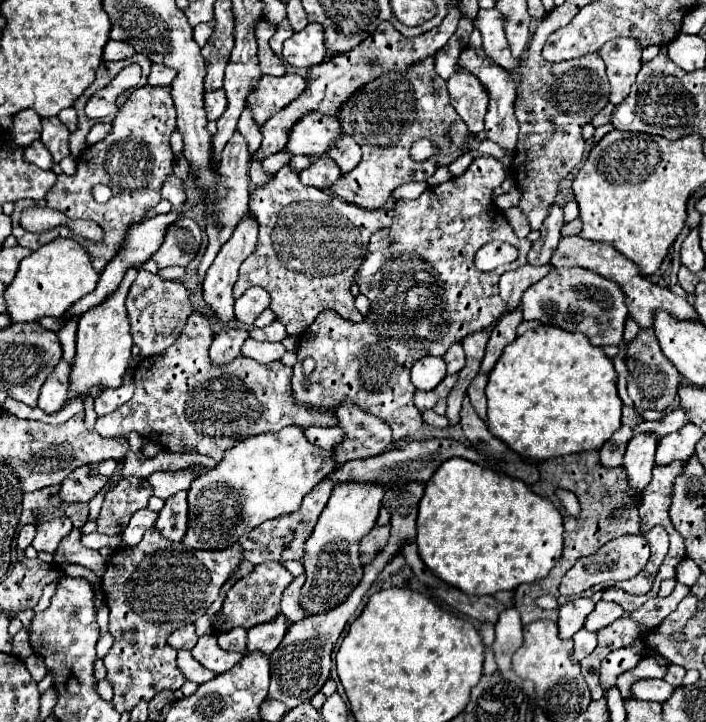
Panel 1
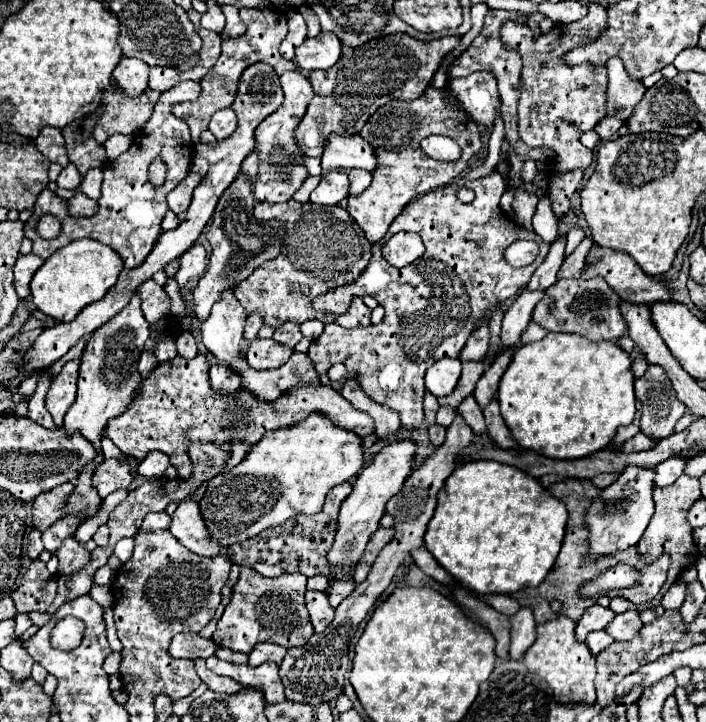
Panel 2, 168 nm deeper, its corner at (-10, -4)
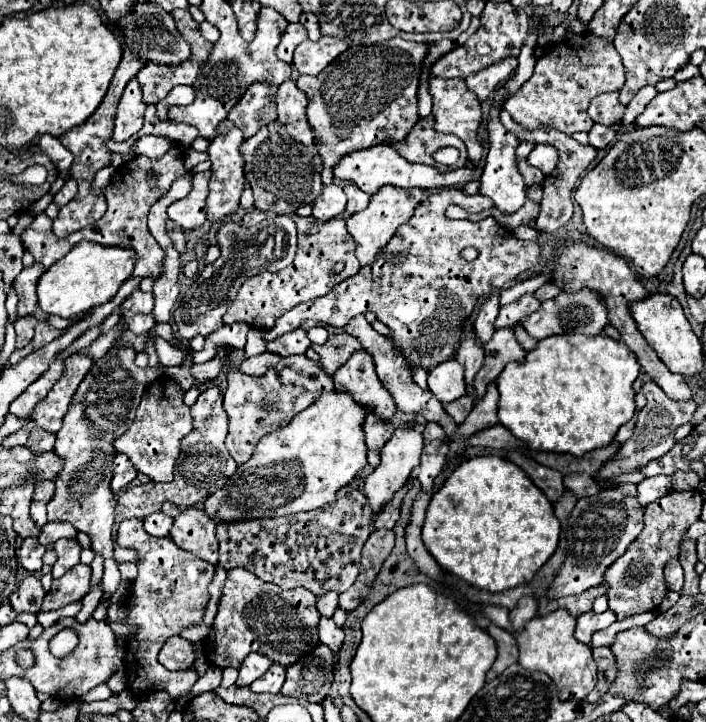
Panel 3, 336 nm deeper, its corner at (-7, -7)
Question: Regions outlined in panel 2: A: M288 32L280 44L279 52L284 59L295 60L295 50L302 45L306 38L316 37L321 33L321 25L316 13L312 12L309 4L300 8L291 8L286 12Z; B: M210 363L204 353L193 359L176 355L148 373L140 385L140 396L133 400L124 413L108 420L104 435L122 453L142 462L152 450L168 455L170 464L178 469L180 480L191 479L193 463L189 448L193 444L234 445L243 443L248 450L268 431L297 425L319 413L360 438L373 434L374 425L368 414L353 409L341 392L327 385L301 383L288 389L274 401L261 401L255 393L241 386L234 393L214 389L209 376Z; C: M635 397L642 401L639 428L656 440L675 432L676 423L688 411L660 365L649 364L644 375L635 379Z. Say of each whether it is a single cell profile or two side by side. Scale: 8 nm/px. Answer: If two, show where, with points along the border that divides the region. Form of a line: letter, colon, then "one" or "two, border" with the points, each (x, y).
A: two, border (297, 9), (306, 25), (307, 37)
B: one
C: one

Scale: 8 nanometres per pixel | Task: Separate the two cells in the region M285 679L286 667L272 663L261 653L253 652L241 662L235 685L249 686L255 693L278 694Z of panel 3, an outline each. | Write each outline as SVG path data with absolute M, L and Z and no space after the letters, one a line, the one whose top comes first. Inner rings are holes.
M253 652L249 654L243 659L243 662L241 662L235 685L237 687L250 687L255 680L261 678L261 676L269 670L270 666L272 666L271 660L266 659L266 657L261 655L261 653Z
M272 663L261 678L255 680L250 688L255 693L278 694L285 683L286 667Z

